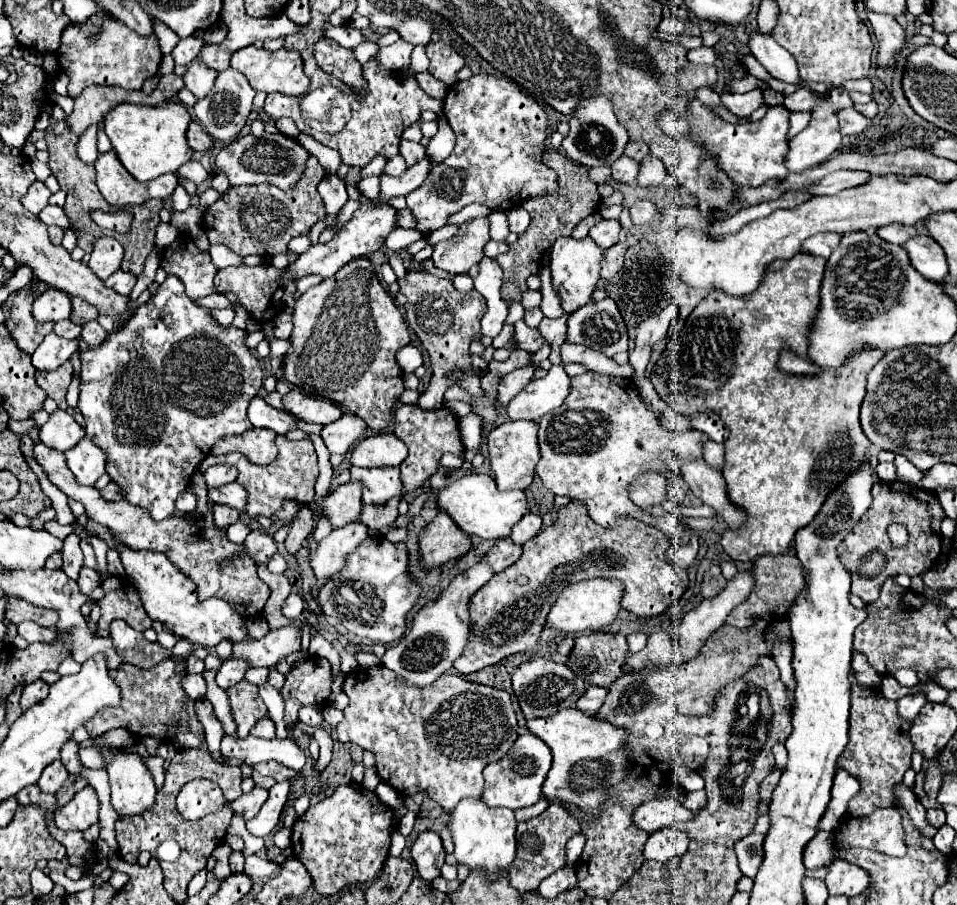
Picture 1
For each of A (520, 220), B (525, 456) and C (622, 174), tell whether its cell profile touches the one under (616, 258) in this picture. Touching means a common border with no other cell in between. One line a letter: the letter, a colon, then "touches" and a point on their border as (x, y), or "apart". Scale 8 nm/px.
A: apart
B: apart
C: apart

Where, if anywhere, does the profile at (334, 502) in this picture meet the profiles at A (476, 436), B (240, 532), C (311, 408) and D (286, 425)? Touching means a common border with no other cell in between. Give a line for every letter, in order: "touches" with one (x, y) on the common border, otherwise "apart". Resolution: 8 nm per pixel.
A: apart
B: apart
C: apart
D: apart

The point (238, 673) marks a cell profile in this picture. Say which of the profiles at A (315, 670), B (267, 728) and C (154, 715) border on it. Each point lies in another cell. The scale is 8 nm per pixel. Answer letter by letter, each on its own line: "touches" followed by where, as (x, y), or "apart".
A: apart
B: apart
C: apart

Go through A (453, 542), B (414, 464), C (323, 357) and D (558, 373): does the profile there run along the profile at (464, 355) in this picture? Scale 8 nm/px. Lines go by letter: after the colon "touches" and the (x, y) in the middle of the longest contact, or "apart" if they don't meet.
A: apart
B: touches (427, 409)
C: touches (405, 320)
D: apart

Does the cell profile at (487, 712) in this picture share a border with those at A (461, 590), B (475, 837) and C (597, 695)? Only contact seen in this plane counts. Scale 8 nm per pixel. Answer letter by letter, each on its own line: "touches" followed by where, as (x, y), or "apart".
A: touches (409, 685)
B: touches (463, 799)
C: apart

